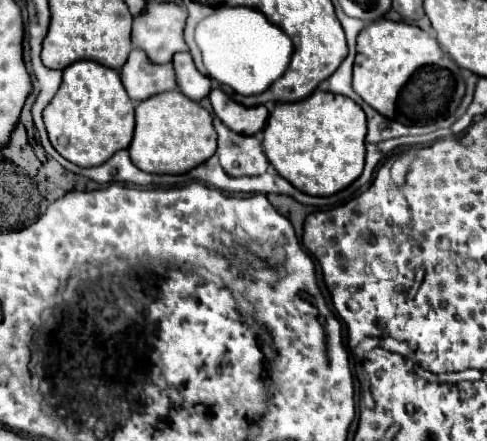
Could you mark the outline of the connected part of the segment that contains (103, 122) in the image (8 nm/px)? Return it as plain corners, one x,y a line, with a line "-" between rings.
77,61
63,71
61,85
63,87
53,97
53,103
49,103
49,107
45,109
43,121
53,147
65,159
81,167
95,167
105,163
117,151
129,147
135,129
135,105
129,99
129,95
125,95
125,87
121,87
121,77
117,75
115,69
109,69
97,61

